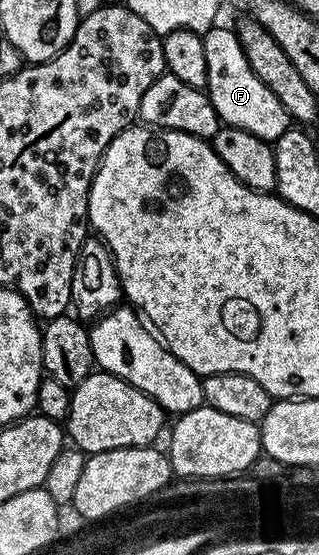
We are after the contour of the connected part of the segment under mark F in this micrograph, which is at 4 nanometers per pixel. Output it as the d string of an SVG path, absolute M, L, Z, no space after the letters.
M216 25L202 32L205 45L205 69L207 70L207 96L211 99L213 109L226 126L245 129L245 133L253 133L253 137L261 137L274 141L283 136L292 126L291 115L265 89L265 84L249 69L249 61L241 49L241 41L230 26Z

